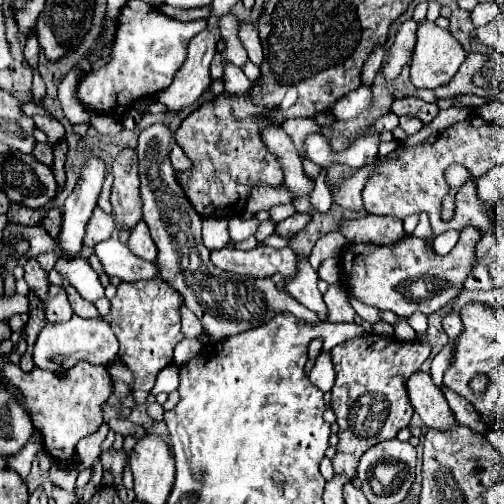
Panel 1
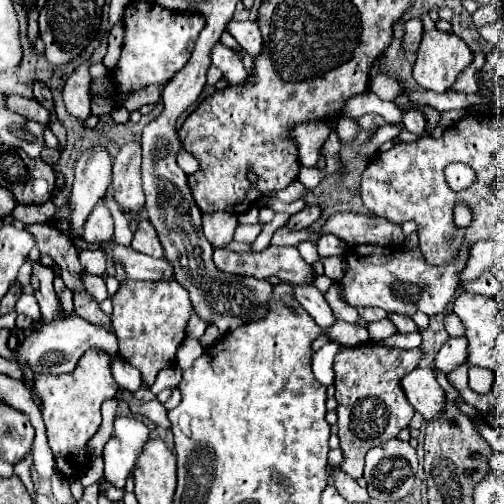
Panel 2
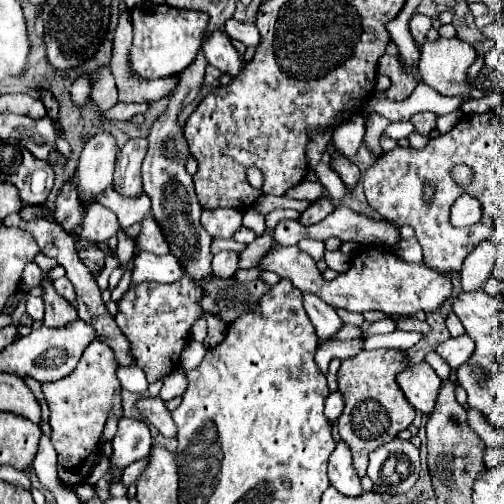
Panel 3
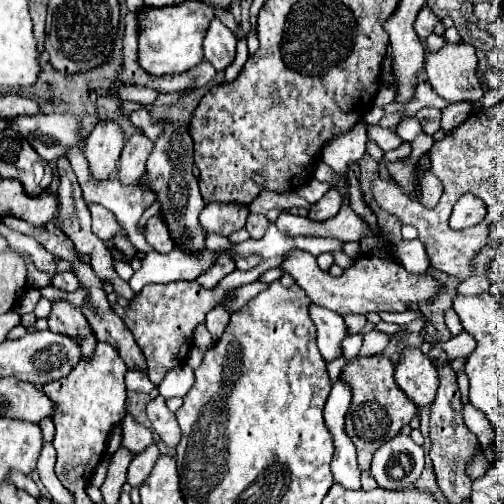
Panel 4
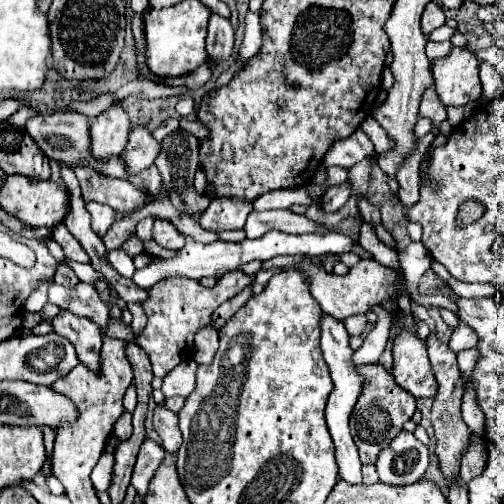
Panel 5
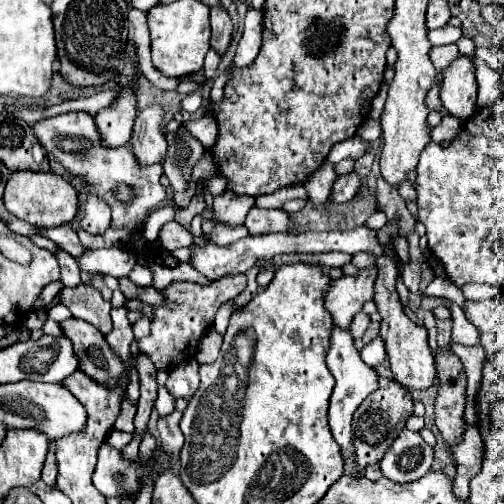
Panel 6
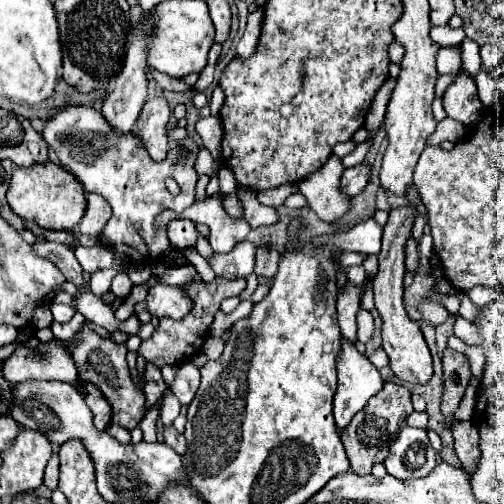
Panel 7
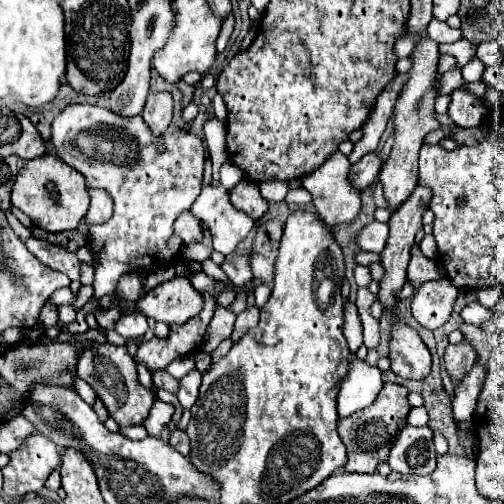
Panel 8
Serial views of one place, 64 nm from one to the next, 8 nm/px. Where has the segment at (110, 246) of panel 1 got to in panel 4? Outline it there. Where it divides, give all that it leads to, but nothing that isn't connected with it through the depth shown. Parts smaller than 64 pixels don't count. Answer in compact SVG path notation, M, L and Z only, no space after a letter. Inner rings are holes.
M172 250L168 254L148 252L142 258L140 270L135 271L129 280L130 287L136 293L140 292L146 284L156 282L176 282L176 280L196 280L202 272L206 272L214 260L222 252L202 252L198 256L186 254L182 250Z

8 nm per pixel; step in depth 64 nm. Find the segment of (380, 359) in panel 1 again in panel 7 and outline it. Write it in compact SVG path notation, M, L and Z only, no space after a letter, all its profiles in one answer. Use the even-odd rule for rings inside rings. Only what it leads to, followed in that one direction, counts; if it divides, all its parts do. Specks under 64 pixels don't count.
M386 382L382 392L372 396L372 400L368 400L368 404L352 418L352 422L348 424L348 428L342 434L342 442L350 460L350 468L358 474L358 476L366 476L370 474L372 464L382 462L388 454L392 436L400 432L400 428L406 426L406 418L414 412L412 408L412 400L410 400L410 392L396 384L396 382Z

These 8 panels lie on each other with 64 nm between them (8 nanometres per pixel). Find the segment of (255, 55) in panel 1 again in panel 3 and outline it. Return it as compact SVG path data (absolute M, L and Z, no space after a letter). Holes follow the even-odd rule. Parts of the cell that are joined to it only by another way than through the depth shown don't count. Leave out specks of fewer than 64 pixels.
M230 18L224 26L224 32L230 38L240 40L244 46L254 46L256 48L260 44L260 34L258 34L258 28L254 24L246 24L246 22L238 22L238 20Z

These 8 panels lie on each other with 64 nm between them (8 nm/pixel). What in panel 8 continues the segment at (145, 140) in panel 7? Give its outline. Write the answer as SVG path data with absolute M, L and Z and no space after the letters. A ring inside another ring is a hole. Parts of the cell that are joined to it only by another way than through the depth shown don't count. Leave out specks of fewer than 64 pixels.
M156 92L150 94L146 100L146 106L142 110L142 118L148 124L150 132L156 140L164 134L164 130L170 126L172 120L172 96L168 92Z

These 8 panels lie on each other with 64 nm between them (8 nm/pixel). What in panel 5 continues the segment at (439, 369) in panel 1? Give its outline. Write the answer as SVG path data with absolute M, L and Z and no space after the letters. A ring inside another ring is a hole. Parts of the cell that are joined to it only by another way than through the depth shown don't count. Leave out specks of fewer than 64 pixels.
M460 322L460 326L452 332L448 346L450 346L452 352L458 354L458 352L462 352L462 350L474 348L476 342L478 342L478 336L476 336L468 326L464 326L464 322Z

